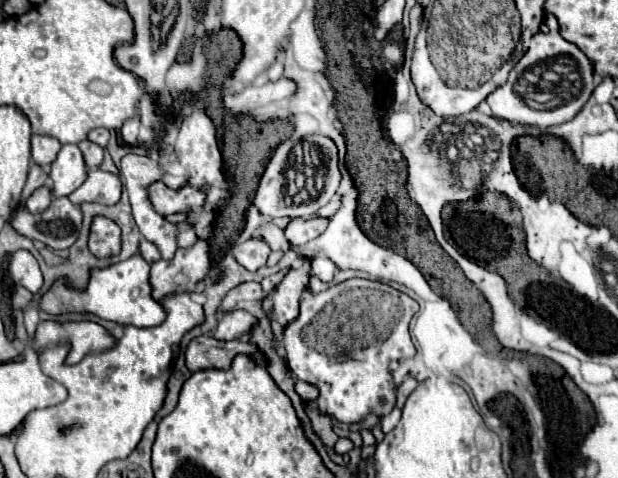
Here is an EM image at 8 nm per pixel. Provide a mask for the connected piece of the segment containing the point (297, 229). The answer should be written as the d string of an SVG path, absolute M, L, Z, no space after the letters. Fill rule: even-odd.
M317 216L293 218L283 232L285 232L285 238L291 246L303 246L309 240L317 238L327 228L327 224L329 224L327 218L317 218Z

